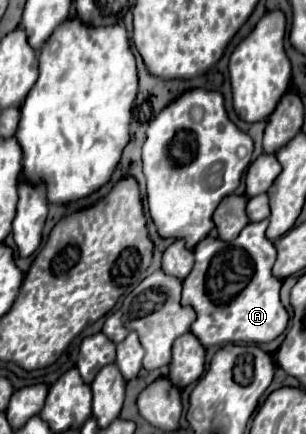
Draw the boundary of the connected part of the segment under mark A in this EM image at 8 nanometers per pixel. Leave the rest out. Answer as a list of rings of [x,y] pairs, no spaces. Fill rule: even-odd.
[[[267,221],[261,223],[249,223],[241,235],[229,243],[213,237],[205,237],[197,247],[195,247],[195,267],[191,275],[183,281],[183,301],[181,305],[189,305],[195,309],[197,319],[191,325],[191,333],[201,341],[203,347],[225,347],[231,343],[251,343],[251,345],[261,345],[261,343],[271,343],[277,339],[287,323],[289,315],[285,307],[281,305],[279,299],[279,289],[281,281],[271,275],[271,267],[277,257],[275,245],[267,239]]]

